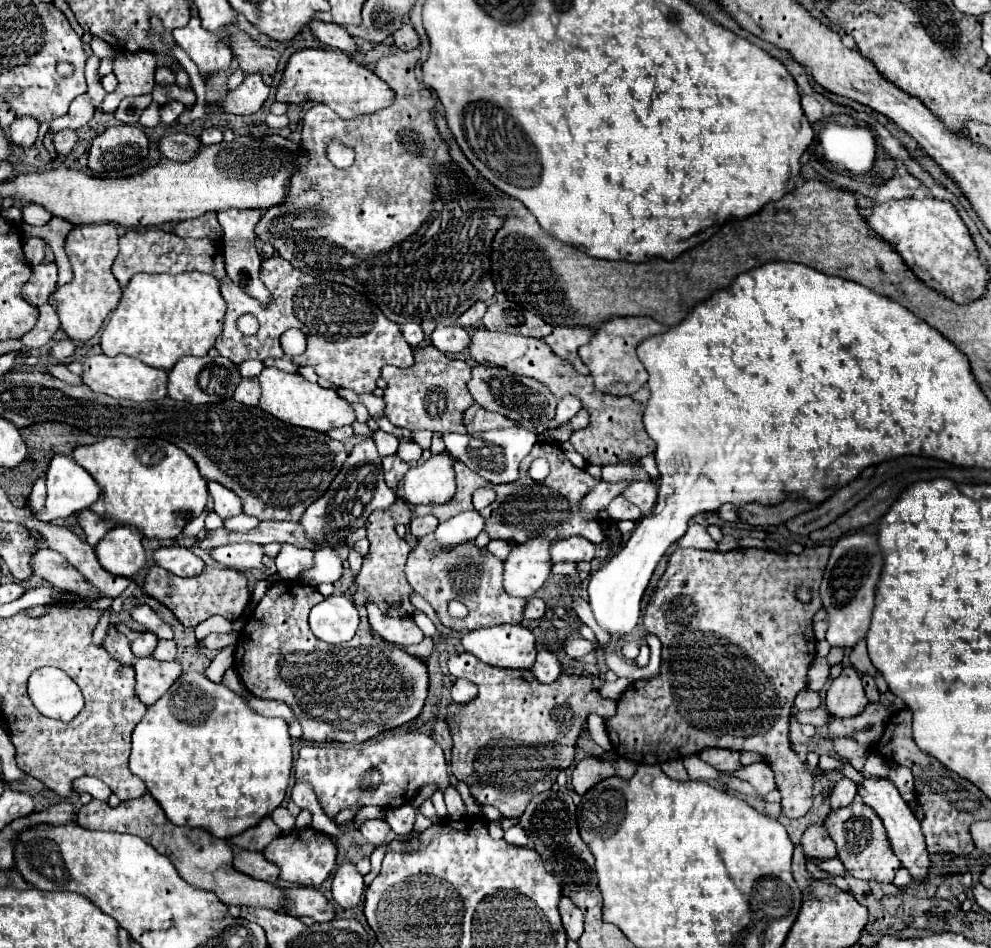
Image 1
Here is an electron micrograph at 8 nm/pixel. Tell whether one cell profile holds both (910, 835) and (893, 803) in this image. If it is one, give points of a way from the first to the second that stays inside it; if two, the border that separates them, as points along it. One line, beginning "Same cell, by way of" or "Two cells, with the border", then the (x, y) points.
Same cell, by way of (899, 820)

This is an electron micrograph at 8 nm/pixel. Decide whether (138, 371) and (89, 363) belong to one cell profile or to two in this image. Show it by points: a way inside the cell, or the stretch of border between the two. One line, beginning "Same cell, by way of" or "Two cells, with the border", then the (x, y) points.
Same cell, by way of (120, 371), (94, 364)

